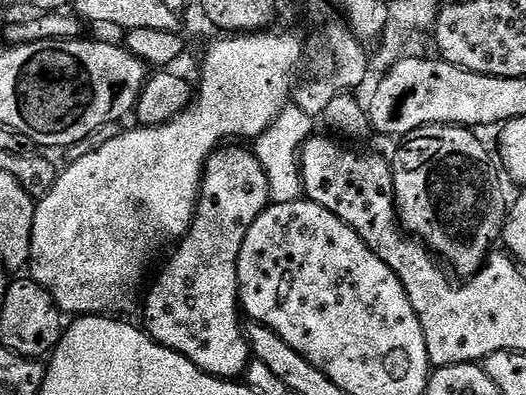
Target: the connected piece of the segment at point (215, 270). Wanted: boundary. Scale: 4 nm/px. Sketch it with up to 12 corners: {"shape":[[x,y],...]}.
{"shape":[[250,148],[216,149],[191,230],[141,305],[214,377],[253,358],[241,243],[267,209]]}

